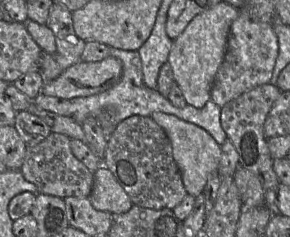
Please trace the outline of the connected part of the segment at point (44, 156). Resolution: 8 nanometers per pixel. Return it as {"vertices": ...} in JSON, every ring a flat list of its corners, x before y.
{"vertices":[[51,132,40,143,32,147,26,147,20,171,28,182,37,186,40,194,59,198,88,198,90,195,94,174,72,154,69,139,64,134]]}

